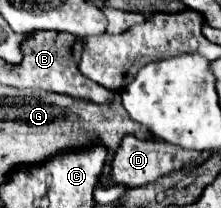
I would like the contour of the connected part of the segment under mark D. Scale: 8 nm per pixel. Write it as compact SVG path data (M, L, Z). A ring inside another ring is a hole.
M125 136L113 160L113 180L129 188L135 188L135 186L149 184L151 180L157 180L167 172L173 172L175 168L187 168L191 164L199 164L199 160L201 160L201 154L195 150L183 150L163 140L139 140L135 136Z

